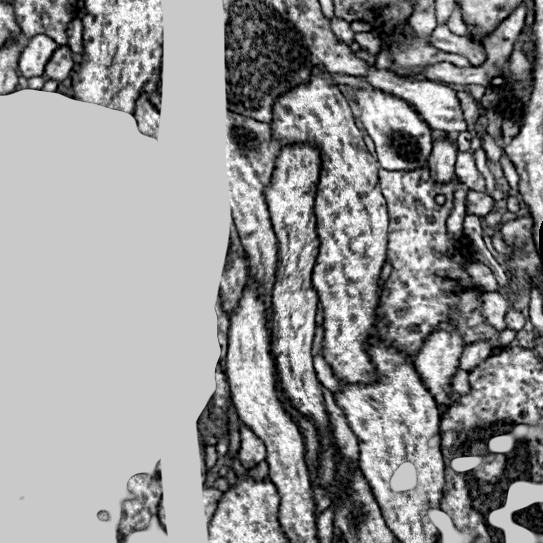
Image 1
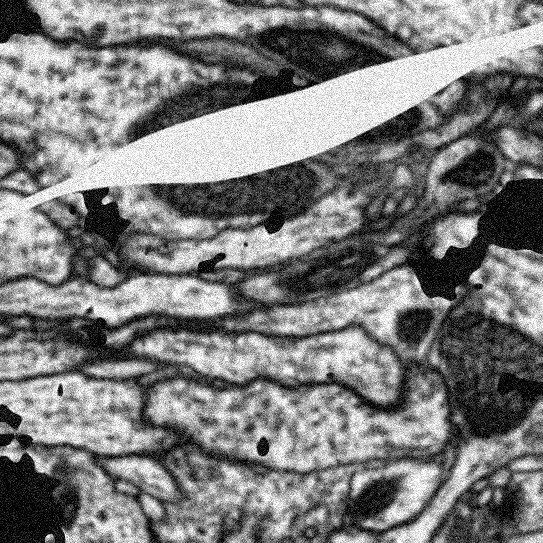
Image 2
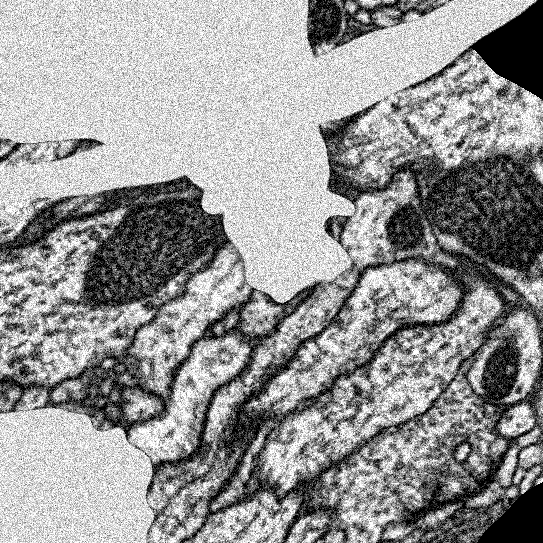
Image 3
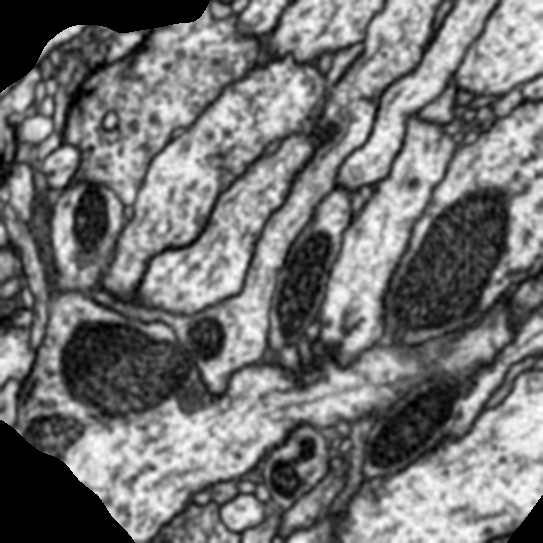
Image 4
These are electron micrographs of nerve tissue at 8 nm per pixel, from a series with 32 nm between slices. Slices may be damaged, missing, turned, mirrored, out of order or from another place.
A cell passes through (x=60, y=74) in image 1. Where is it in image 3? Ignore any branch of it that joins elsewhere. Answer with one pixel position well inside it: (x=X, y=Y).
(x=388, y=18)

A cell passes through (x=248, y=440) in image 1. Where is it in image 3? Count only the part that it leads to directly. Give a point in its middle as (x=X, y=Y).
(x=136, y=404)

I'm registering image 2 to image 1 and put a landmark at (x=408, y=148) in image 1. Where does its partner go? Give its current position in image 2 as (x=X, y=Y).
(x=368, y=505)

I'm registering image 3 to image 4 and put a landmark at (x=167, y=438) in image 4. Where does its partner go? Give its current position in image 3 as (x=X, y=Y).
(x=458, y=132)

